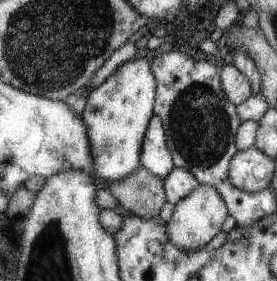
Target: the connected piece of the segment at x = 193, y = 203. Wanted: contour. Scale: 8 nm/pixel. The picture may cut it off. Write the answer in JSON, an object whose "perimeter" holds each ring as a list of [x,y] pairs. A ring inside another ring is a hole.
{"perimeter":[[[201,184],[192,190],[180,203],[175,204],[172,219],[168,220],[168,235],[172,243],[188,250],[200,250],[206,247],[222,231],[222,225],[229,213],[227,201],[220,191],[212,185]]]}

